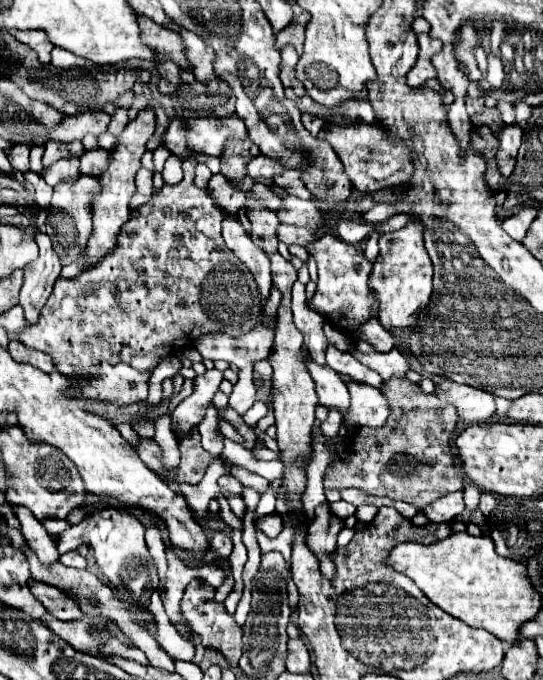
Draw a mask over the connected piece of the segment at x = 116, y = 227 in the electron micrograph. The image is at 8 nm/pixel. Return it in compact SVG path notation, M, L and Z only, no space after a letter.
M148 108L146 111L140 111L134 120L126 126L122 131L122 139L118 135L118 141L114 145L114 153L112 153L112 163L108 165L108 171L100 177L100 185L102 185L102 195L96 197L92 201L92 217L94 217L94 227L92 227L92 237L86 243L86 255L88 255L88 265L96 265L104 255L108 255L114 247L116 247L116 237L120 233L120 227L130 219L132 215L132 207L130 207L130 199L136 193L136 185L134 185L134 177L138 173L138 169L142 167L141 158L146 152L146 143L149 137L154 133L157 126L153 110Z

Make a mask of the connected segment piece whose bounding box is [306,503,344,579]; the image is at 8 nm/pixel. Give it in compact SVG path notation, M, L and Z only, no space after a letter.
M322 503L316 507L314 521L308 525L306 531L306 545L318 557L320 573L326 579L336 577L336 563L332 557L336 553L336 535L342 529L342 525L342 519L330 513L328 503Z

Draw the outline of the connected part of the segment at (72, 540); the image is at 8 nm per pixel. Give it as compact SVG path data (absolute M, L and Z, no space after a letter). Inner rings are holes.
M104 509L100 513L88 515L82 523L56 535L56 543L58 543L56 549L60 555L64 555L66 551L74 551L80 545L80 541L94 549L96 563L100 565L102 573L110 579L110 583L118 589L126 587L122 581L122 575L130 567L138 567L138 565L146 567L148 565L148 547L144 541L144 525L132 513L128 513L124 509Z

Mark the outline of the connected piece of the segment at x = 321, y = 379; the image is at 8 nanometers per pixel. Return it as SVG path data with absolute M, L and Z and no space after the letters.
M310 361L308 369L316 381L318 401L328 409L336 409L342 415L346 415L350 405L350 393L348 393L348 387L336 375L336 371L332 371L330 367L320 367L314 361Z

